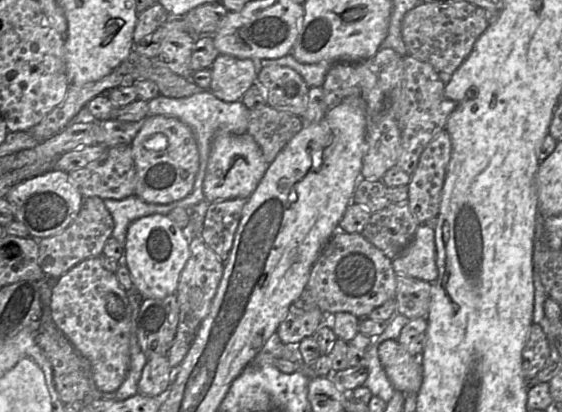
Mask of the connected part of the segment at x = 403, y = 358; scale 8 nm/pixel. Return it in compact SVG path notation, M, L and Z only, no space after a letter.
M386 340L378 347L380 362L395 390L402 393L420 391L423 367L420 356L409 354L397 340Z

